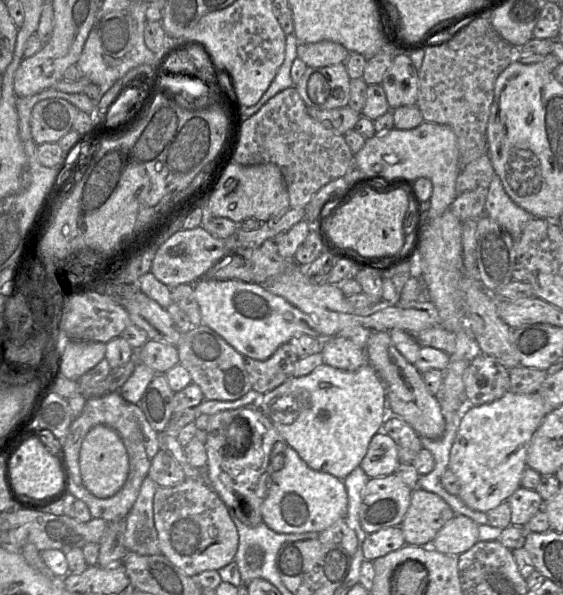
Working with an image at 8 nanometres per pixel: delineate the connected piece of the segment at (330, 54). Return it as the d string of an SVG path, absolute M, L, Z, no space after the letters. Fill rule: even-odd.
M323 40L315 43L299 43L297 56L309 67L325 67L345 63L350 51L343 45Z

